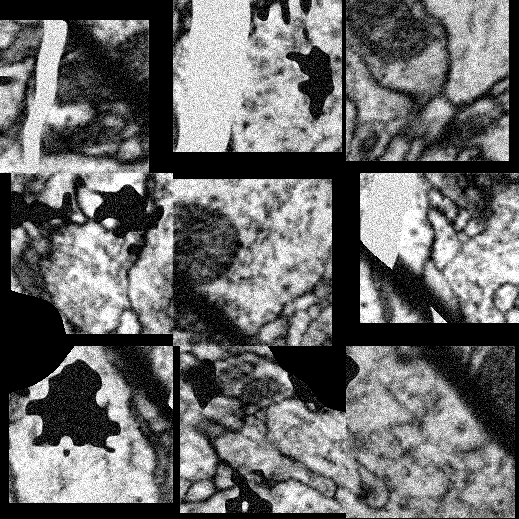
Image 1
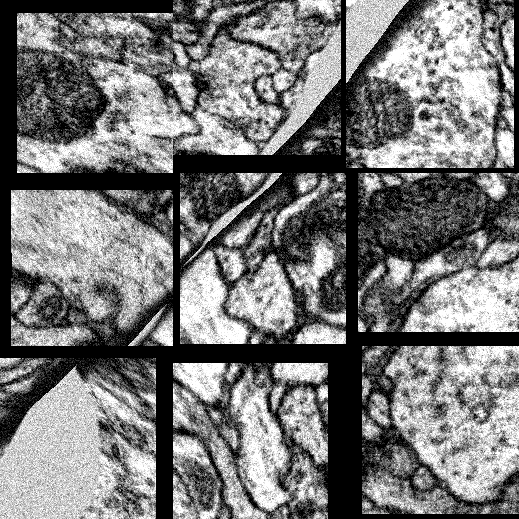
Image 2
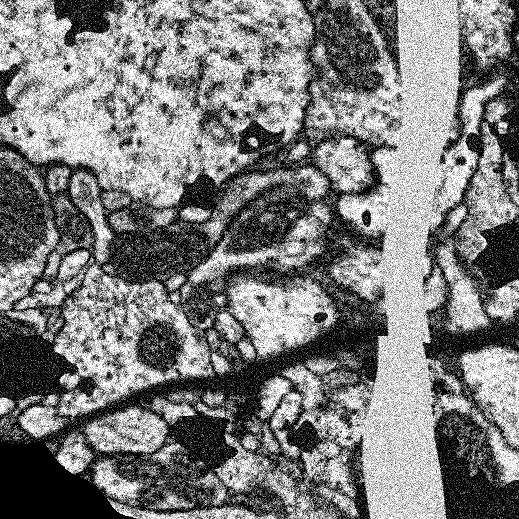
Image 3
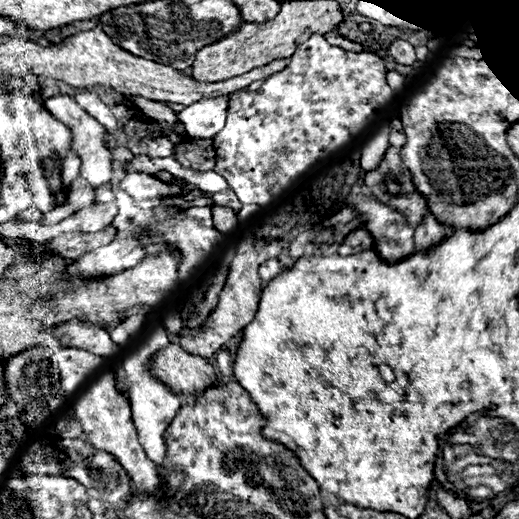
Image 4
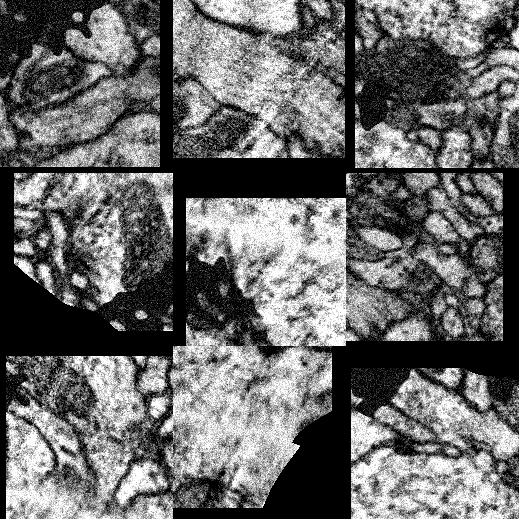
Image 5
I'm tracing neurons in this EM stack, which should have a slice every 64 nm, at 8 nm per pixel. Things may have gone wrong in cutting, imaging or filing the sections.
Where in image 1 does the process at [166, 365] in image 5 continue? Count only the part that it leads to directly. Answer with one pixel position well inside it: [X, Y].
[4, 32]

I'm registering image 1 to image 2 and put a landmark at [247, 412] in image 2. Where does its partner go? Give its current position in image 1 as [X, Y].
[454, 130]

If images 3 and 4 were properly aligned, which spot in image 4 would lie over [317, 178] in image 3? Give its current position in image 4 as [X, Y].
[194, 348]

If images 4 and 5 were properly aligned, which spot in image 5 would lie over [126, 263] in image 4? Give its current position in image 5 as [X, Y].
[365, 282]

